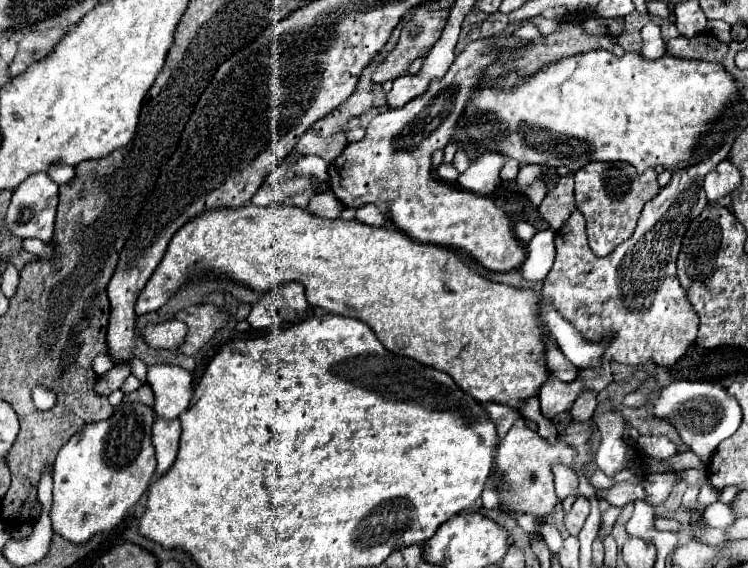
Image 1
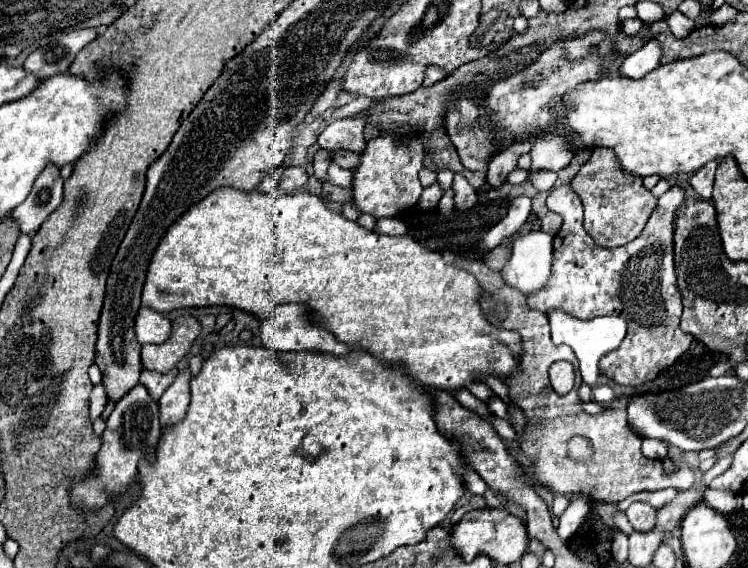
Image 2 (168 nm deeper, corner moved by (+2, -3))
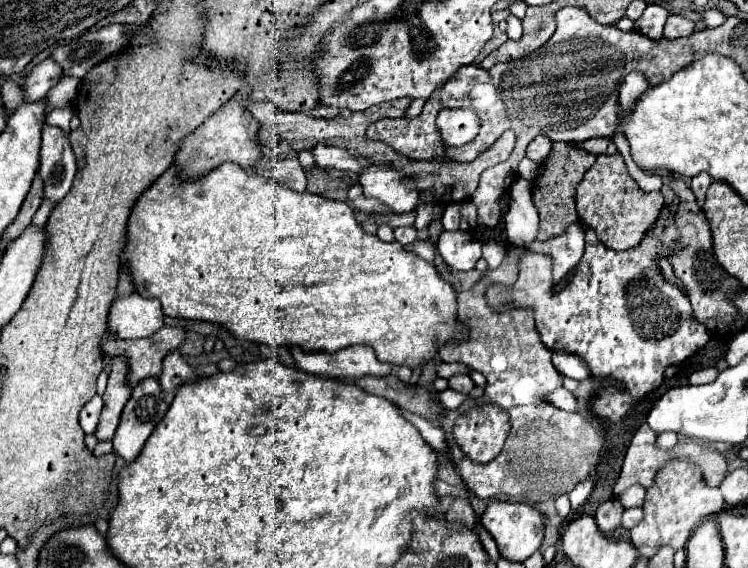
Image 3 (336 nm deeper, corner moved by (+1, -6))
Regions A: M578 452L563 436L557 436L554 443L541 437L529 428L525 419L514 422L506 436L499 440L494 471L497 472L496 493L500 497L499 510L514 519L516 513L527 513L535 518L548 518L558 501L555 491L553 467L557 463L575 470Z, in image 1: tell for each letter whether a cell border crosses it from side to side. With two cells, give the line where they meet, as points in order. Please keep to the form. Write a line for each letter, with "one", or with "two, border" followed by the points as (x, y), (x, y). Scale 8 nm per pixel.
A: one

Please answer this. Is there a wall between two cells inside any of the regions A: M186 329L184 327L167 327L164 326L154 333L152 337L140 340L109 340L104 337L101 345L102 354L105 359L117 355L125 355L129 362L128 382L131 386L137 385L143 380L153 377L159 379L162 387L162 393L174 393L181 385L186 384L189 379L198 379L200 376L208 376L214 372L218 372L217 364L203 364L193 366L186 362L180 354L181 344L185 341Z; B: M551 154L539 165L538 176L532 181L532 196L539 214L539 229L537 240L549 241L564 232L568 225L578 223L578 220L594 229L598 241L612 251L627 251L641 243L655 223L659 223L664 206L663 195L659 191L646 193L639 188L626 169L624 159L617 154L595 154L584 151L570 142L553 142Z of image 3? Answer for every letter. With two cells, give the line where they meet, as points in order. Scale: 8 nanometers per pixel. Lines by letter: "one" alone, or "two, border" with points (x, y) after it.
A: two, border (179, 350), (173, 350), (162, 361), (162, 373), (159, 378)
B: two, border (596, 156), (594, 163), (584, 173), (573, 190), (575, 209), (579, 219)

